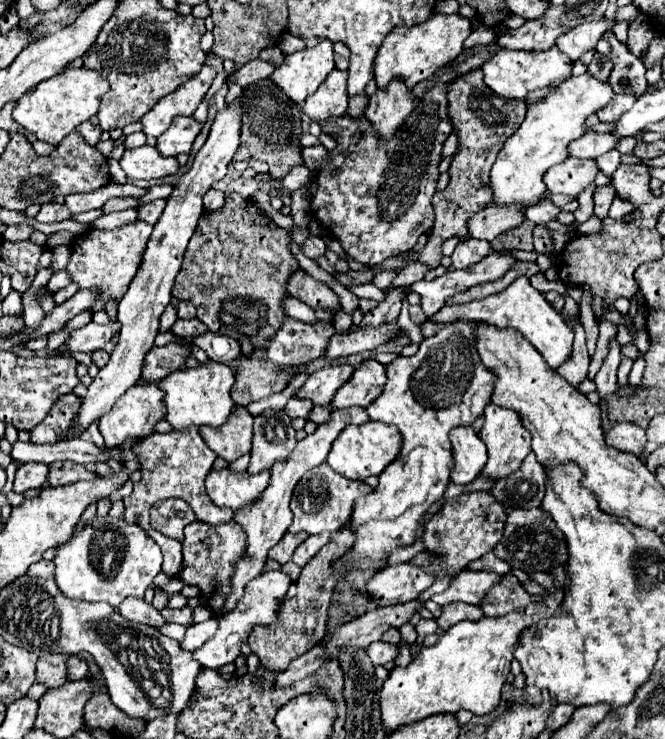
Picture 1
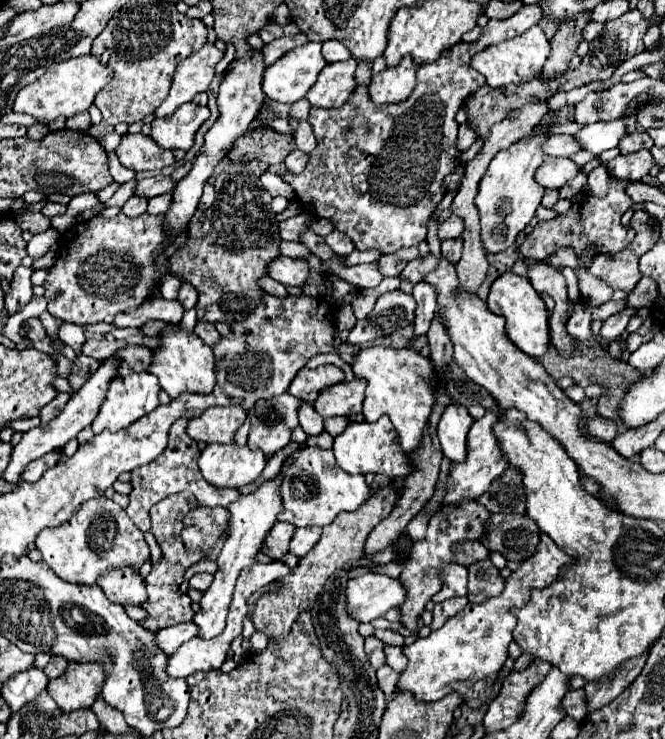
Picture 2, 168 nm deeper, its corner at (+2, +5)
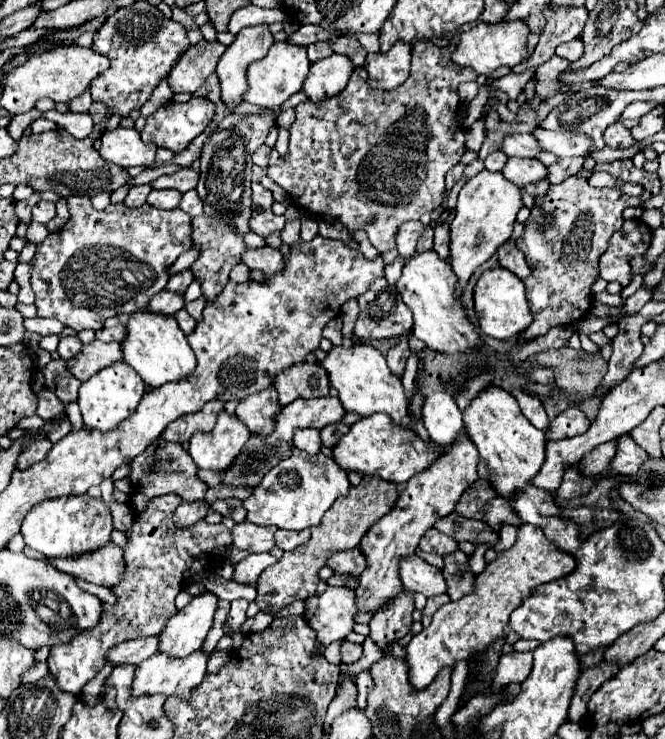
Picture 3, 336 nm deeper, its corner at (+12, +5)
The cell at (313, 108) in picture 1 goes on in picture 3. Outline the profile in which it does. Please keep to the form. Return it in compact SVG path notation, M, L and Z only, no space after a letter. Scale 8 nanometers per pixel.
M334 53L328 59L312 63L302 91L308 95L310 101L320 103L328 97L338 95L346 87L352 71L354 71L352 61L346 55Z

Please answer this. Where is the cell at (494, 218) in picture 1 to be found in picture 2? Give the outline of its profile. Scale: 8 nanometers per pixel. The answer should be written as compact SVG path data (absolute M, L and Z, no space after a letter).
M452 215L450 219L446 219L440 227L438 227L438 237L440 239L448 239L448 237L462 237L462 219L458 219L456 215Z

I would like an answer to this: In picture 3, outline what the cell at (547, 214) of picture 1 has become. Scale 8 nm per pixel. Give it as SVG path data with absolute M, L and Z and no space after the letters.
M540 179L540 181L536 181L536 183L526 185L524 189L526 189L526 191L528 191L532 197L542 197L542 195L546 195L548 185L550 185L550 181L548 181L548 179Z

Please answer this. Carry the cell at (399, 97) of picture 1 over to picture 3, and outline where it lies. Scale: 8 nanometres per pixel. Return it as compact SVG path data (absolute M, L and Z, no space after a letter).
M394 43L386 53L368 53L366 69L372 89L396 89L410 75L410 43Z

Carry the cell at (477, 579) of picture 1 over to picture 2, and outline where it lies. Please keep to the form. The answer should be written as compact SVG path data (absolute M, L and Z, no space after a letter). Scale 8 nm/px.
M454 563L446 567L446 571L442 571L442 589L432 597L432 601L442 603L450 597L466 595L466 589L468 589L466 585L468 585L468 569Z

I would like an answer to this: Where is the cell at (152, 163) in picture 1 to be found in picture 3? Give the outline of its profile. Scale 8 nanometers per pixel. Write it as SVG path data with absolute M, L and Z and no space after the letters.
M126 127L104 131L98 153L102 159L112 161L126 169L132 165L152 167L156 161L156 145L144 143L136 129L126 129Z

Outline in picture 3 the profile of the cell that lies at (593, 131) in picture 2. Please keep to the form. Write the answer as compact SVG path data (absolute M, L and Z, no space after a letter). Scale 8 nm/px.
M536 127L532 135L540 143L542 151L550 151L558 157L576 157L576 155L586 157L586 151L590 147L590 139L578 133L556 133Z

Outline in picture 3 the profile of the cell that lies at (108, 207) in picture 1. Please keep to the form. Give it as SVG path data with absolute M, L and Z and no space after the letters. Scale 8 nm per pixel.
M186 167L186 169L180 169L172 175L162 175L158 177L152 187L154 189L176 189L180 193L186 193L190 189L196 189L196 183L198 183L198 171Z

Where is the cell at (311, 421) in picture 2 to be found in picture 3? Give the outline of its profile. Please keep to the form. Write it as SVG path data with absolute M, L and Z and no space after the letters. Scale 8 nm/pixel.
M300 429L294 433L294 445L310 455L318 455L322 449L320 443L320 431L316 429Z

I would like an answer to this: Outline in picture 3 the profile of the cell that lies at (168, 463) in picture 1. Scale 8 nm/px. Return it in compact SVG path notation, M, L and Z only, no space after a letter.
M156 439L142 455L138 455L132 461L130 479L132 479L134 491L130 493L130 505L134 513L136 515L142 513L150 499L164 493L176 493L186 501L202 501L208 485L196 477L196 471L198 471L196 463L192 463L192 457L188 455L188 451L182 449L180 443L168 443L168 441Z

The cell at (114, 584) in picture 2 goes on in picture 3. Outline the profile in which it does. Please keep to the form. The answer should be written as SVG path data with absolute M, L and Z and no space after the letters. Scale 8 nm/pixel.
M106 543L88 555L80 555L80 559L48 559L52 567L72 575L82 577L90 583L112 587L122 579L124 563L122 563L122 547L114 543Z

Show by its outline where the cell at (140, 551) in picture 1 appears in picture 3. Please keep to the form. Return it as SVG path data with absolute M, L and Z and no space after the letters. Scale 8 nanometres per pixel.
M80 495L80 497L48 499L44 503L38 503L38 507L32 507L32 511L28 511L28 515L24 517L20 533L28 547L44 553L46 559L52 559L52 557L84 555L88 551L94 551L96 547L102 547L110 543L112 529L114 529L112 515L104 505L104 501Z

